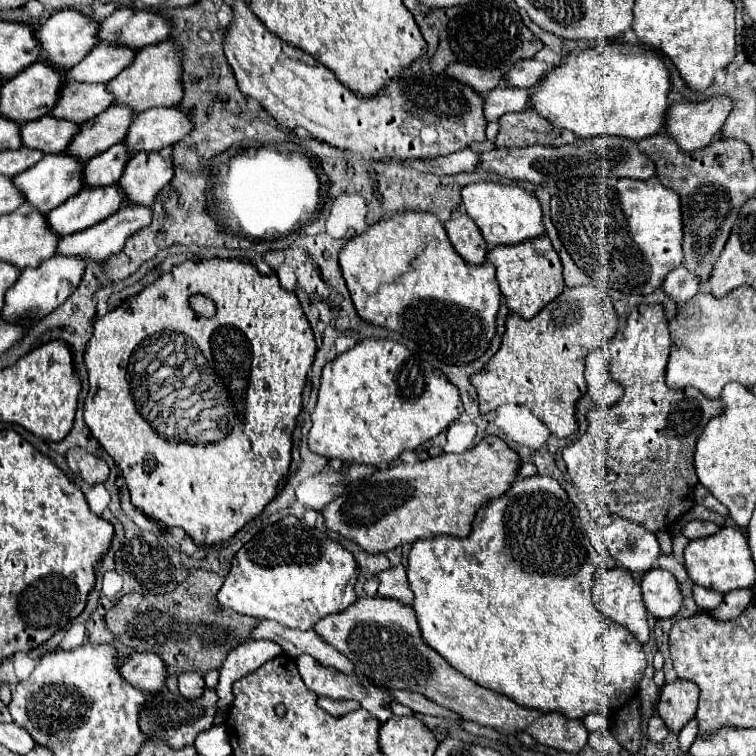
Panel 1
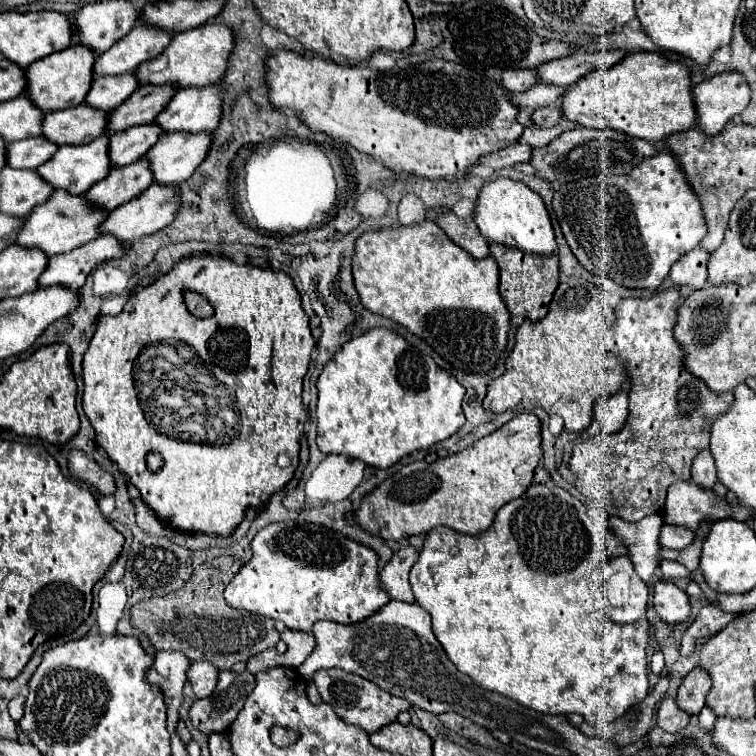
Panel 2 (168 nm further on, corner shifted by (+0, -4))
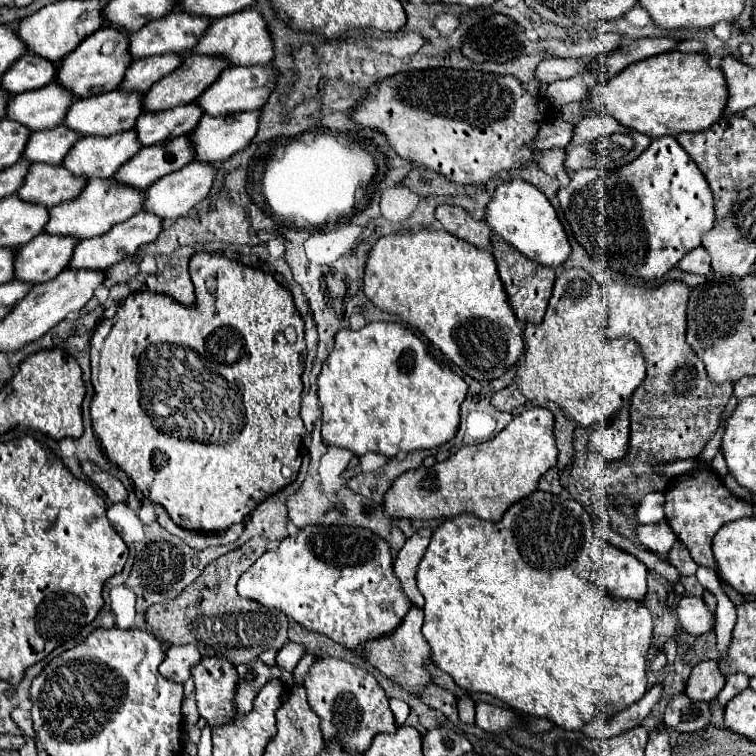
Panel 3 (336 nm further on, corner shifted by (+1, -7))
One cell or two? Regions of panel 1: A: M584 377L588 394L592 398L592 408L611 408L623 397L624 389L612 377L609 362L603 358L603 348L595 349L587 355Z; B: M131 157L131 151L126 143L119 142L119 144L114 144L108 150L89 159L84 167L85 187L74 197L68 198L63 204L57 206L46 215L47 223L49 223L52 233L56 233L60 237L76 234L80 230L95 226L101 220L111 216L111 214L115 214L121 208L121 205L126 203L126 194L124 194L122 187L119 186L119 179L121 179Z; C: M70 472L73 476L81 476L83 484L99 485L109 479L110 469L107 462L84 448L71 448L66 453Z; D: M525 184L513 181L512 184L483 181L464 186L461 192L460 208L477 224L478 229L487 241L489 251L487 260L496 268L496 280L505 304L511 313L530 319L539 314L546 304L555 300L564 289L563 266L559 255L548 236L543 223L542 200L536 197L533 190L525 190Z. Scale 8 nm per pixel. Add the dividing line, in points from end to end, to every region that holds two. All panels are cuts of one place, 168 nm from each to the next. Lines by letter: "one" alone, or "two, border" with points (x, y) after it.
A: one
B: two, border (118, 183), (115, 181), (106, 185), (87, 185), (85, 187)
C: one
D: two, border (545, 235), (525, 239), (518, 243), (500, 244), (489, 248)

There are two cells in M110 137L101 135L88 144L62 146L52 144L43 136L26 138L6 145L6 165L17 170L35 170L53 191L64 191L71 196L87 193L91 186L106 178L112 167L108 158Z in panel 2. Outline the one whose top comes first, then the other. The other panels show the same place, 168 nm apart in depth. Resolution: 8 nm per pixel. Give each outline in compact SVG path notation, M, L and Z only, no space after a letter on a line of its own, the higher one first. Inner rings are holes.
M101 135L88 144L79 146L62 146L58 147L57 152L52 158L41 164L35 169L40 179L43 179L53 191L64 191L71 196L80 196L87 193L91 186L106 178L107 173L112 167L108 158L108 146L110 137Z
M26 138L6 145L6 165L17 170L35 170L48 162L57 152L58 146L43 138Z

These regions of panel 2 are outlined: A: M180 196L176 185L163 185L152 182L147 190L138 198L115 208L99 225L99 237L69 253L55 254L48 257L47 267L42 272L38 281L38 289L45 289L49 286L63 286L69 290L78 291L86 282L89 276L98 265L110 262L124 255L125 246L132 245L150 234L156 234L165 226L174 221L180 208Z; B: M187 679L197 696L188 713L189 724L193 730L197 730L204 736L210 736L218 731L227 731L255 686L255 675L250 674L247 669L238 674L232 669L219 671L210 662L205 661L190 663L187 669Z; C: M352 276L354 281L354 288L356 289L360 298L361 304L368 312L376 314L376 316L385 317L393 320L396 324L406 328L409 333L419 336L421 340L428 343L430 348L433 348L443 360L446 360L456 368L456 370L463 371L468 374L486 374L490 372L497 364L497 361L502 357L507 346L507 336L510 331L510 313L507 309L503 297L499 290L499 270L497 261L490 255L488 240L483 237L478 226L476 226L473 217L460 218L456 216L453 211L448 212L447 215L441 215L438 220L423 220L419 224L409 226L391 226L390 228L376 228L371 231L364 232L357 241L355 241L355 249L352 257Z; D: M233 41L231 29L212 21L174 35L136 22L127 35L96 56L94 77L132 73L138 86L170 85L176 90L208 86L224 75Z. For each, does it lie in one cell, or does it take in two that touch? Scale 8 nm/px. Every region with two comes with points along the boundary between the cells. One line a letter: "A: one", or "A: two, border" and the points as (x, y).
A: two, border (100, 235), (110, 234), (124, 246)
B: two, border (219, 671), (214, 689), (205, 697), (197, 699)
C: two, border (436, 221), (442, 231), (472, 257), (480, 259), (490, 255)
D: two, border (173, 35), (168, 44), (156, 56), (142, 61), (132, 72)

